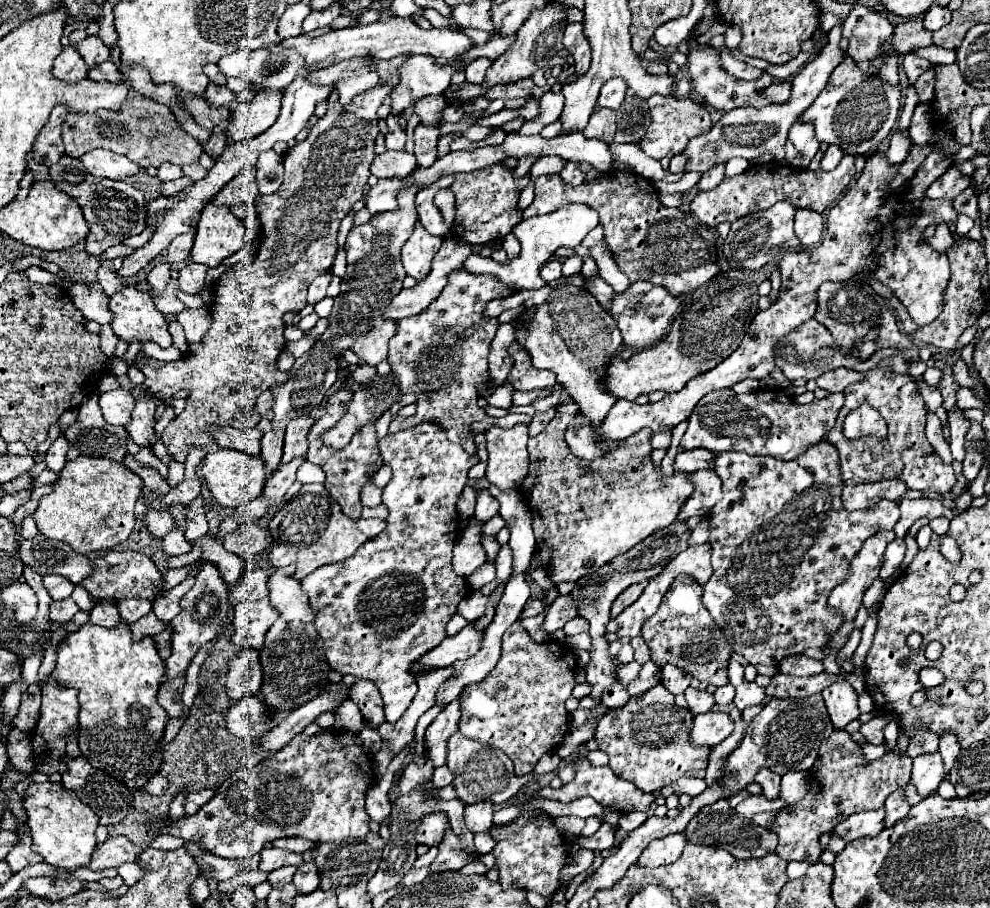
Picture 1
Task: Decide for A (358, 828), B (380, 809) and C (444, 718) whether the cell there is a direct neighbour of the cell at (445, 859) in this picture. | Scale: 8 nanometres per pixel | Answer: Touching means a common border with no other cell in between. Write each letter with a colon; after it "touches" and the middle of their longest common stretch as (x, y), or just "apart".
A: apart
B: apart
C: apart

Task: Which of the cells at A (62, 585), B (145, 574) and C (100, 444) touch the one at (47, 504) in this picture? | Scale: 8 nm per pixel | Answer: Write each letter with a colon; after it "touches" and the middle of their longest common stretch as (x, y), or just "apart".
A: apart
B: touches (102, 552)
C: touches (95, 457)

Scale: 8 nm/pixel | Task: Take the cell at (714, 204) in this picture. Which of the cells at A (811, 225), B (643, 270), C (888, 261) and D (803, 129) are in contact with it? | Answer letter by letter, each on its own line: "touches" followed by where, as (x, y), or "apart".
A: touches (809, 209)
B: touches (701, 222)
C: touches (844, 191)
D: touches (797, 166)

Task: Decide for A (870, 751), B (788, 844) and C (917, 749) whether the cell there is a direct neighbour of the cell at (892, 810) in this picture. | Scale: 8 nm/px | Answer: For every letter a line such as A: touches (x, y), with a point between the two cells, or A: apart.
A: apart
B: touches (890, 794)
C: apart

